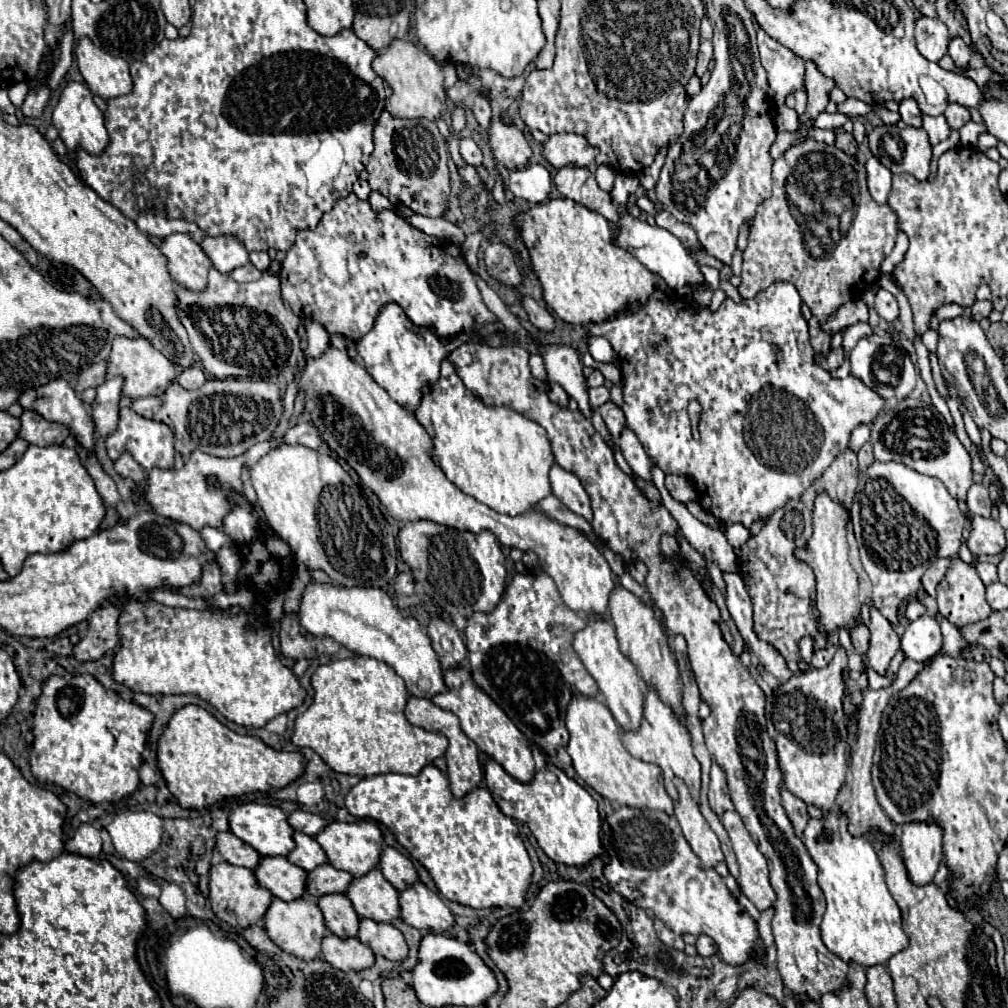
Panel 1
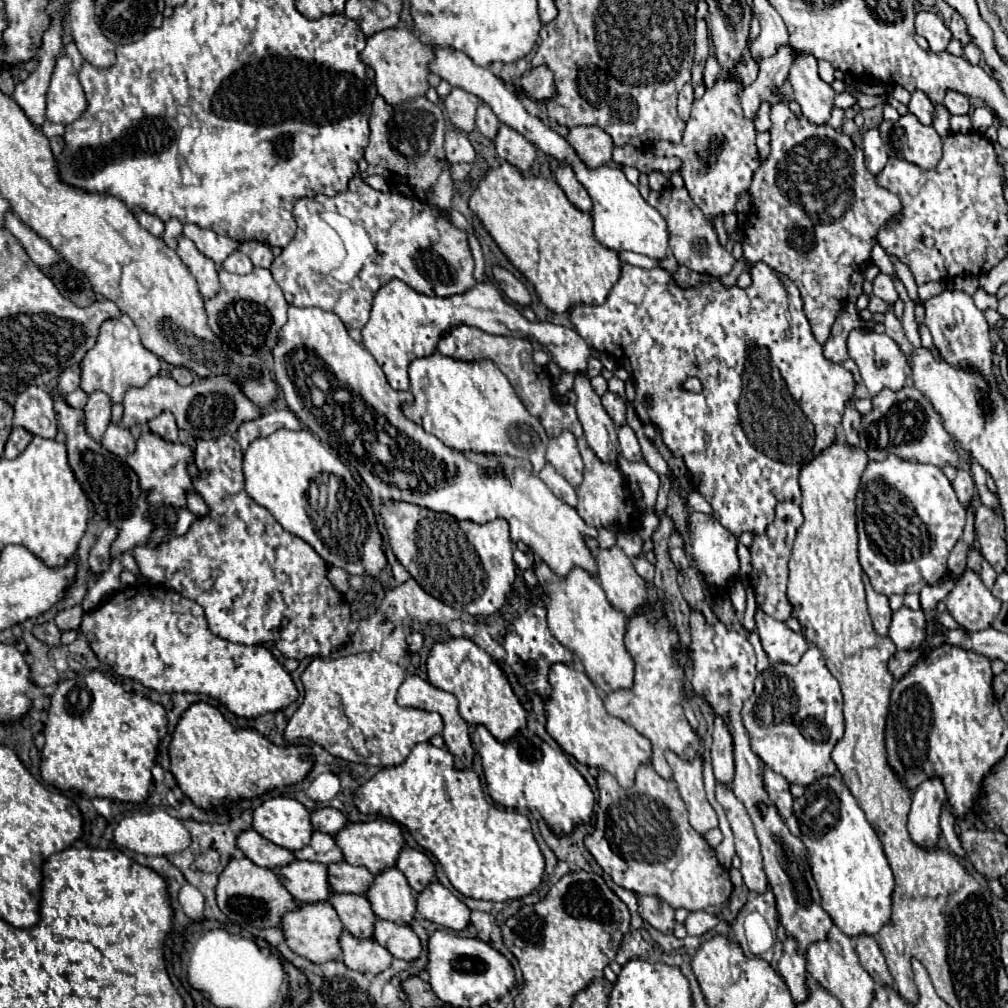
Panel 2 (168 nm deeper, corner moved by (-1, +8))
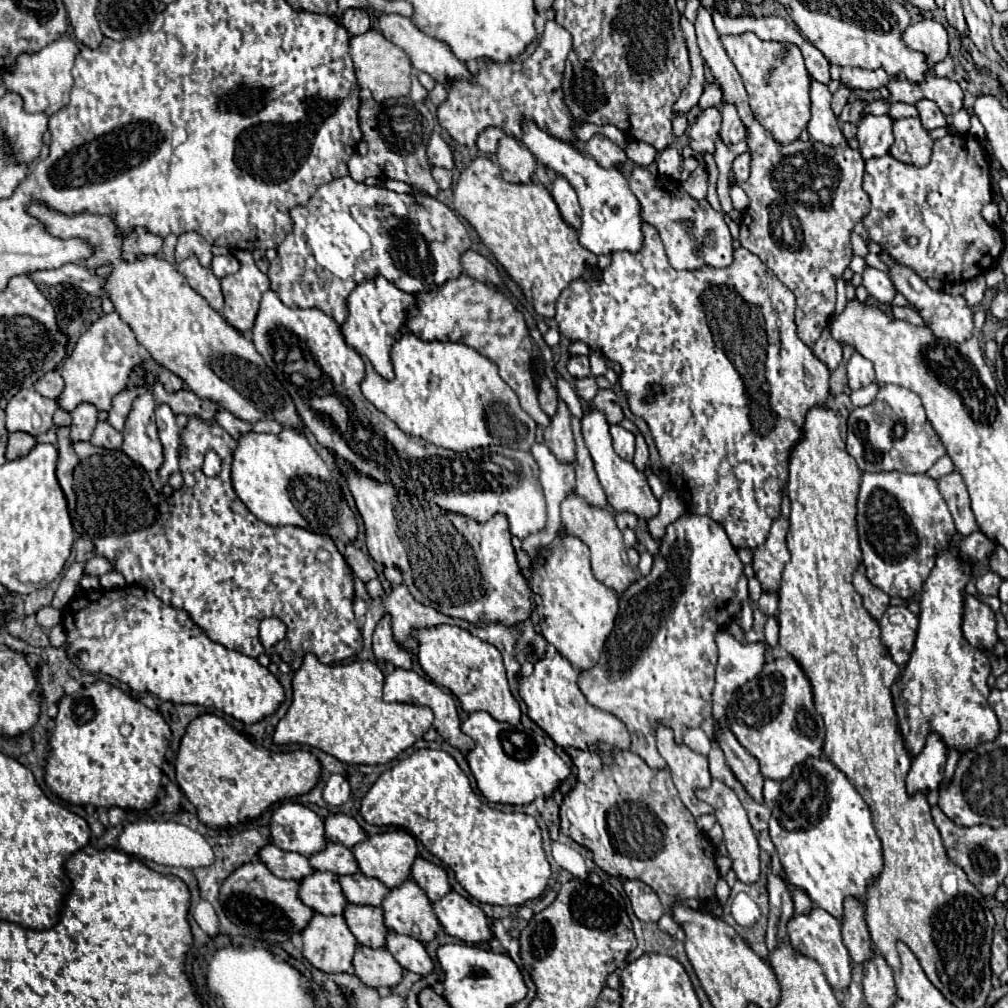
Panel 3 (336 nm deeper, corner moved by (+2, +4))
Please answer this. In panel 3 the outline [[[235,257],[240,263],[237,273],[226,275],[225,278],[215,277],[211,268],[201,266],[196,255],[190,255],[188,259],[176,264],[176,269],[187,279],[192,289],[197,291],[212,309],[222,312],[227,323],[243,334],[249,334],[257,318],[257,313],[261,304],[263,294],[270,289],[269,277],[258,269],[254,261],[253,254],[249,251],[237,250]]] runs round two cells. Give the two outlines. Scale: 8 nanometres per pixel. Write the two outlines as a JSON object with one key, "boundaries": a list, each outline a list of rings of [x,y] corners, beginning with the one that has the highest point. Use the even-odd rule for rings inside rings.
{"boundaries":[[[[236,252],[239,271],[220,280],[224,296],[222,315],[237,331],[249,334],[257,318],[262,296],[270,289],[270,281],[267,274],[258,269],[251,252]]],[[[190,255],[188,259],[175,266],[177,271],[187,279],[191,288],[204,297],[212,309],[222,312],[224,296],[220,279],[215,277],[211,268],[201,266],[196,255]]]]}

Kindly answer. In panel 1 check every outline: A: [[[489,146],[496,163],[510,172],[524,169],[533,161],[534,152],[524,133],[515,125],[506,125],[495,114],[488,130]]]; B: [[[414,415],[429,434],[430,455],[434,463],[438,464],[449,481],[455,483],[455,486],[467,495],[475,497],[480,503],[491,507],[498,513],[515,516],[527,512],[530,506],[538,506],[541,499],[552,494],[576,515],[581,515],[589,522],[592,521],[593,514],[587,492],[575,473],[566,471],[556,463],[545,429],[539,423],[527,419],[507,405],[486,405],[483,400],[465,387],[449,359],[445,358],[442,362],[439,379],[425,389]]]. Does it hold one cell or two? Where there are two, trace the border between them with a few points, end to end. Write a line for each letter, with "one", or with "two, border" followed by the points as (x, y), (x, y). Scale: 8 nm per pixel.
A: one
B: two, border (555, 463), (548, 471), (548, 480), (552, 493)

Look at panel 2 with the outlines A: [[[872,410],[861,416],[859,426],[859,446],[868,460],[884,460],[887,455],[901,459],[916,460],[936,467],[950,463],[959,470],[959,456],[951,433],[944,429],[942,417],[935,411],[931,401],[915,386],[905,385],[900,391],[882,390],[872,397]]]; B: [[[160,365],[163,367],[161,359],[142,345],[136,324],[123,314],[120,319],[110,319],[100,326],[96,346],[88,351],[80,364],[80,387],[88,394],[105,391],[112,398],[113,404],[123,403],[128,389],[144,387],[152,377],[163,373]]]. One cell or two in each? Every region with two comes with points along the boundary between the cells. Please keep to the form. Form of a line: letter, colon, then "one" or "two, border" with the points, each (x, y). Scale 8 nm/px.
A: one
B: one

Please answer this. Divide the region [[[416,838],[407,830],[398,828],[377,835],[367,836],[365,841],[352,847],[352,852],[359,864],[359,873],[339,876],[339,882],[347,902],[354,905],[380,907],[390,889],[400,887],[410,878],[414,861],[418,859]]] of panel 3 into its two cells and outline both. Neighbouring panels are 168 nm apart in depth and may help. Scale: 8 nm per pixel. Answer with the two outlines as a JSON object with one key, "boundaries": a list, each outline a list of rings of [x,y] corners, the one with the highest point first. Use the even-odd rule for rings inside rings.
{"boundaries":[[[[398,828],[396,831],[387,831],[377,835],[367,836],[365,841],[352,847],[352,852],[359,864],[359,870],[363,875],[379,879],[390,889],[400,887],[406,879],[410,878],[414,861],[418,859],[416,838],[413,838],[407,830]]],[[[361,872],[339,876],[339,882],[347,902],[354,905],[380,907],[390,891],[379,879],[367,877]]]]}

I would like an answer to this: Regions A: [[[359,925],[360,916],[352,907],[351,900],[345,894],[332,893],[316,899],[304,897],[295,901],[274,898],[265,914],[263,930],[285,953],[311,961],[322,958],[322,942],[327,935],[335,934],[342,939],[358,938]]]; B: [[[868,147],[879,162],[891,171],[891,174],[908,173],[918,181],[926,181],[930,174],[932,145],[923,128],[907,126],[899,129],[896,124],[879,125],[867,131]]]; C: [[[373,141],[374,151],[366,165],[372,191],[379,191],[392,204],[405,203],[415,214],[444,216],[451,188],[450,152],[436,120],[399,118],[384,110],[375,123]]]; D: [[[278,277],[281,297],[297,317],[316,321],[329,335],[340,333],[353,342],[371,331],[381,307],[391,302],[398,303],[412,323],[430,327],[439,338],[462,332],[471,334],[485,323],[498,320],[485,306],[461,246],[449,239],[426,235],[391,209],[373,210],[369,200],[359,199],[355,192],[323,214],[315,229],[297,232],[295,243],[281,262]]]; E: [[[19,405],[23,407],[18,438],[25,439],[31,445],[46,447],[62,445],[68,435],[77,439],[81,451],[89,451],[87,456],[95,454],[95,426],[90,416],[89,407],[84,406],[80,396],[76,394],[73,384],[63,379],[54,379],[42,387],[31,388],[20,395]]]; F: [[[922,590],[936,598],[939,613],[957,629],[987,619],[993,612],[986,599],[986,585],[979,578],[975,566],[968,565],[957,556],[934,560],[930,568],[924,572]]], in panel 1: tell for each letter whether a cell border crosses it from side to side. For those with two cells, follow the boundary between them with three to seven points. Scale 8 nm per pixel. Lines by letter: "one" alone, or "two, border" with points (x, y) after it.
A: two, border (315, 899), (316, 905), (322, 913), (326, 928), (330, 933)
B: one
C: one
D: one
E: two, border (23, 410), (25, 408), (36, 410), (48, 420), (62, 424), (70, 434)
F: two, border (951, 558), (943, 578), (935, 589), (936, 597)

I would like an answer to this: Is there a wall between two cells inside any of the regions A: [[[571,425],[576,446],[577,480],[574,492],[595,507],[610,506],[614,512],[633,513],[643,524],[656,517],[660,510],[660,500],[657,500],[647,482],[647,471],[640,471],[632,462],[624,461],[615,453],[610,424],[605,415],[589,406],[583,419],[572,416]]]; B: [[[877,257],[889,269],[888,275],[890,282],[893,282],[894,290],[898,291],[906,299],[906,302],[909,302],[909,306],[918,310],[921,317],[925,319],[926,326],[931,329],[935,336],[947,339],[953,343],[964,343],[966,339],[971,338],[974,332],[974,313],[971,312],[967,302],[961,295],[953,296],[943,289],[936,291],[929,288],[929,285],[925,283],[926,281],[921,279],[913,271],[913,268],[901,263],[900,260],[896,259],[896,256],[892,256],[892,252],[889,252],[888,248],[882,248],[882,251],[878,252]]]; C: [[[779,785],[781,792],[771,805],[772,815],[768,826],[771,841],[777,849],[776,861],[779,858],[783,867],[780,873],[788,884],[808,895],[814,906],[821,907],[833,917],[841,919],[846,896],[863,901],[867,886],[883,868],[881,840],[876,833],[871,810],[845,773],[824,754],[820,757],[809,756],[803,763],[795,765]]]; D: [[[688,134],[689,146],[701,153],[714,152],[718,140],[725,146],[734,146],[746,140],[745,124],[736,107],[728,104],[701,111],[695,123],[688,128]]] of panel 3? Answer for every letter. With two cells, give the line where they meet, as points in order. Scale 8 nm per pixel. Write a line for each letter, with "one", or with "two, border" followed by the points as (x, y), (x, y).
A: two, border (581, 420), (581, 433), (584, 444), (592, 460), (594, 471), (604, 491), (608, 505)
B: one
C: one
D: two, border (720, 108), (721, 124), (718, 132), (720, 139)

